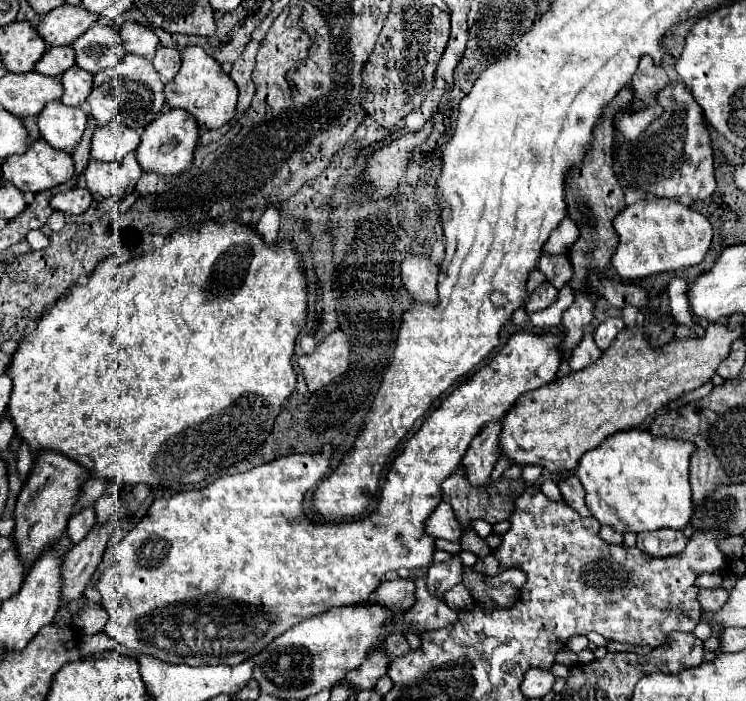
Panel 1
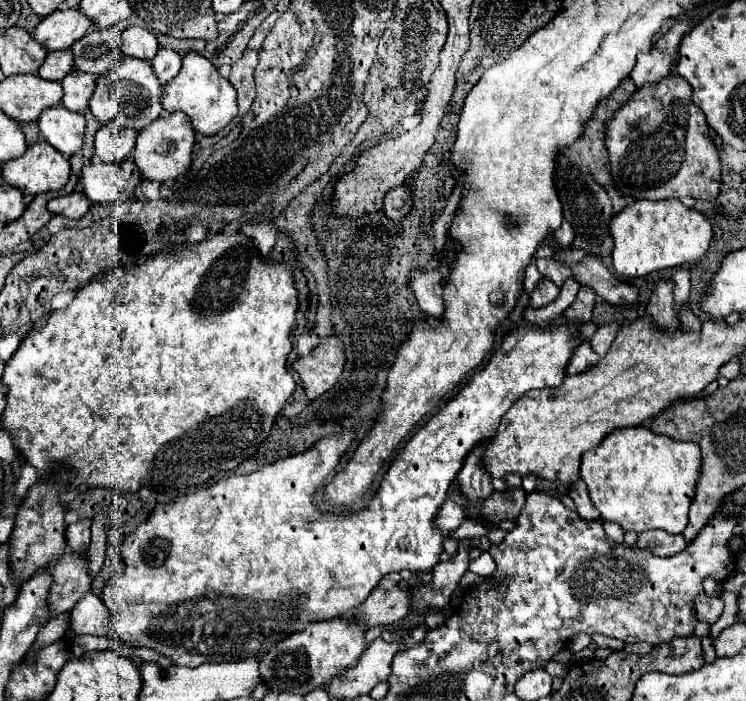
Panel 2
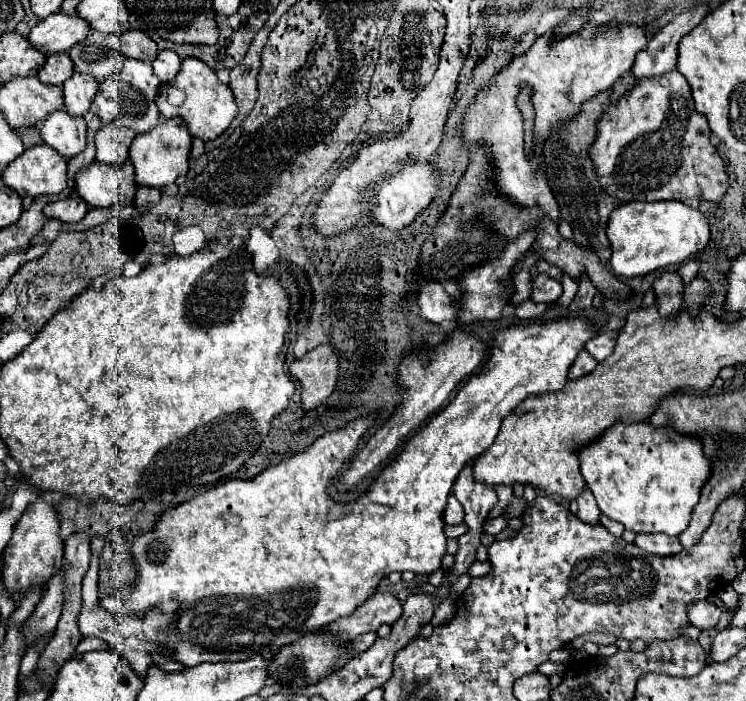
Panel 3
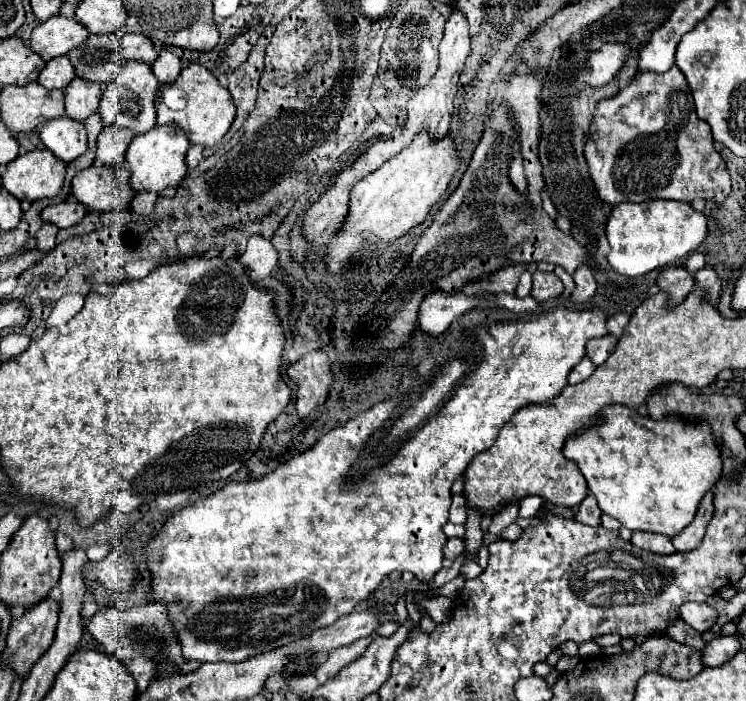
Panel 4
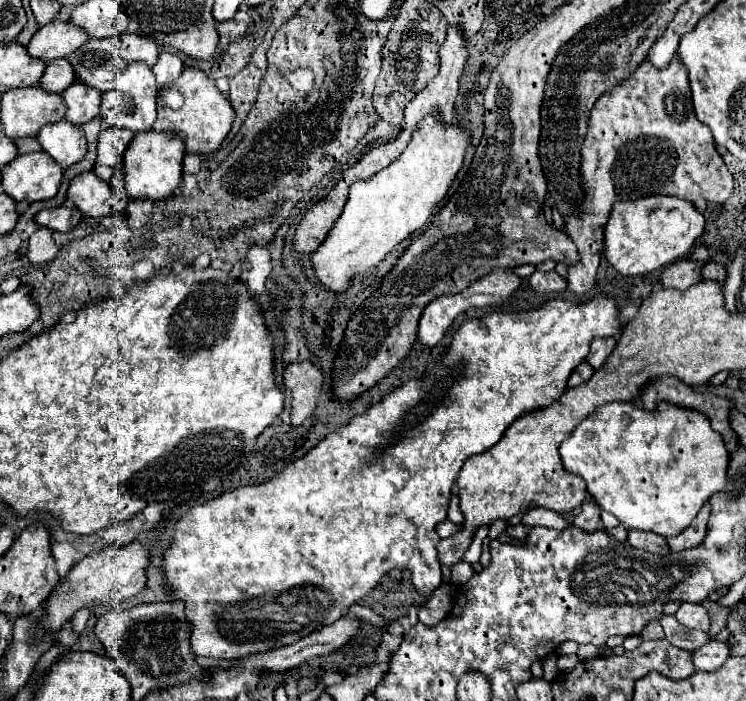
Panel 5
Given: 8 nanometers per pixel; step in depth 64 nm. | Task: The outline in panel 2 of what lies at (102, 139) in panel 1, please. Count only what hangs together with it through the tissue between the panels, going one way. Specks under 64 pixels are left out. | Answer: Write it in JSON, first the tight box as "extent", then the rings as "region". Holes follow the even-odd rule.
{"extent":[96,124,136,162],"region":[[[110,124],[102,126],[96,132],[96,156],[102,162],[124,162],[134,150],[136,144],[136,130],[130,128],[114,128]]]}

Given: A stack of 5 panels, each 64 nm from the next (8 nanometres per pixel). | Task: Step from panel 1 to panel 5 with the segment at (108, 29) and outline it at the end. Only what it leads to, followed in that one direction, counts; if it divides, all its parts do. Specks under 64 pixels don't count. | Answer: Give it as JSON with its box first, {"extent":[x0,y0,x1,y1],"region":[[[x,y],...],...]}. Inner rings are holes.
{"extent":[68,36,126,92],"region":[[[120,36],[104,40],[90,38],[76,52],[72,52],[68,60],[76,72],[76,78],[100,92],[112,90],[114,80],[126,66],[120,58]]]}

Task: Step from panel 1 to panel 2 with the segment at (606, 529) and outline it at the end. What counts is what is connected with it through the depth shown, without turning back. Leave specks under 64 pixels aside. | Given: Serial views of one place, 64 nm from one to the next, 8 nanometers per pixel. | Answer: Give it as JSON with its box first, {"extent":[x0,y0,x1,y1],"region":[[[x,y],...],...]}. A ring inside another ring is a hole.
{"extent":[602,522,624,542],"region":[[[602,522],[602,526],[604,526],[604,532],[606,532],[606,536],[608,536],[610,540],[622,542],[622,538],[624,538],[624,530],[622,530],[620,524],[614,524],[614,522]]]}

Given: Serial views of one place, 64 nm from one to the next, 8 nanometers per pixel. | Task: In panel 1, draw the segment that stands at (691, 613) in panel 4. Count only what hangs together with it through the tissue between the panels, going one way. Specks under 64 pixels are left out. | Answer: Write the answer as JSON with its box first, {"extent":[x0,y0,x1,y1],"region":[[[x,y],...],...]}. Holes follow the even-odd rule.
{"extent":[698,588,728,612],"region":[[[700,588],[700,594],[698,594],[698,602],[702,606],[702,610],[708,610],[708,612],[716,612],[716,610],[722,610],[724,602],[728,600],[728,592],[724,588],[716,588],[716,590],[708,590],[708,588]]]}

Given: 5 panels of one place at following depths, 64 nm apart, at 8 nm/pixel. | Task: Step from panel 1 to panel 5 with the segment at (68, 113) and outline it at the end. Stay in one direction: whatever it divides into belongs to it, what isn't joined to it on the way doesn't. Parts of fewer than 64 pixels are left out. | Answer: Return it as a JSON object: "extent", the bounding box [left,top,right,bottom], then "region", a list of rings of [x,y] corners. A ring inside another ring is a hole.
{"extent":[38,120,86,168],"region":[[[66,120],[44,126],[38,134],[38,142],[62,168],[80,162],[86,154],[86,138],[82,128],[72,126]]]}

